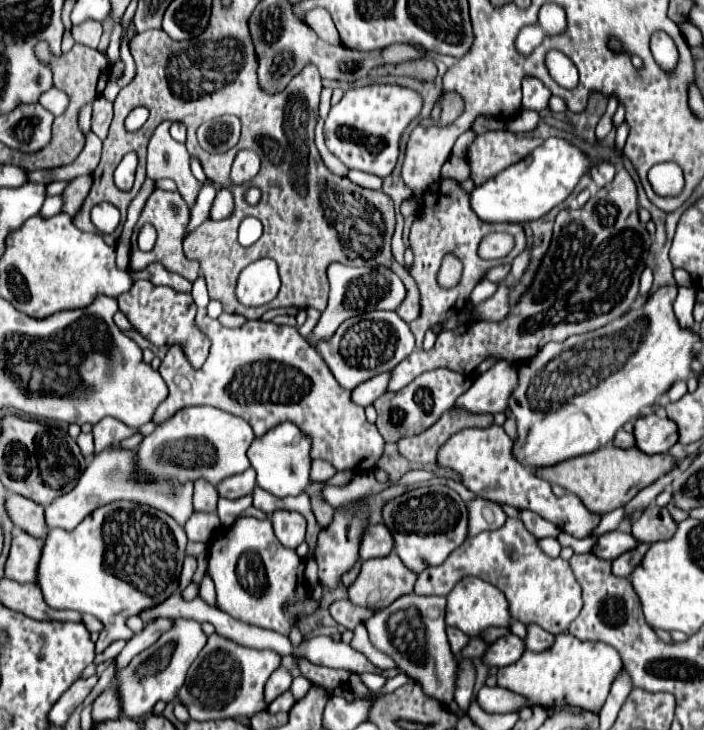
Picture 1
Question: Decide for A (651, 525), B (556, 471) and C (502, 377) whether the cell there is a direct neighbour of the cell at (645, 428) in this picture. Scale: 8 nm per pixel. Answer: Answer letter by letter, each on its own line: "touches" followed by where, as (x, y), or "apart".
A: apart
B: touches (648, 453)
C: apart

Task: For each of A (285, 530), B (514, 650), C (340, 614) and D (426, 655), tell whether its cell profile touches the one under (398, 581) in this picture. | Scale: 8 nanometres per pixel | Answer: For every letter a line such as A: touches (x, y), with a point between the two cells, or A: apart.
A: apart
B: apart
C: touches (362, 605)
D: touches (395, 600)

